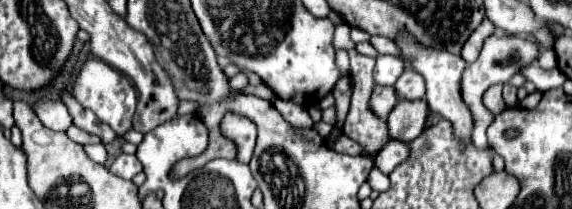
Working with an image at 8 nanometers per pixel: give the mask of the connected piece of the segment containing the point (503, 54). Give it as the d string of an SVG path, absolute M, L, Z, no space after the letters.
M495 31L493 35L489 35L489 37L485 39L485 45L483 45L483 49L481 49L481 53L479 53L479 59L477 59L475 63L471 63L471 65L465 69L463 81L461 81L461 89L463 89L463 99L467 99L467 105L469 105L471 113L475 113L475 119L477 119L477 127L475 127L475 137L473 137L473 141L475 141L475 145L477 145L479 149L489 149L485 131L487 131L491 119L493 119L493 115L485 109L485 105L483 105L483 101L481 101L483 93L485 93L489 87L493 87L493 85L499 85L499 83L503 85L503 83L507 83L513 75L521 73L527 65L537 63L539 55L541 55L541 47L539 47L533 39L519 37L519 35L509 35L509 33L497 35L497 31Z

